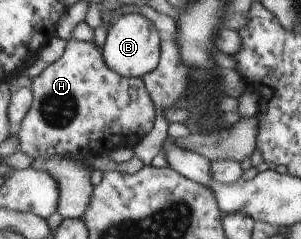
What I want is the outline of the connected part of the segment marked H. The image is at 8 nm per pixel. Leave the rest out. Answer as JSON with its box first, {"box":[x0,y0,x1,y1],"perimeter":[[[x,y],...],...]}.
{"box":[18,38,156,160],"perimeter":[[[71,38],[64,53],[33,79],[34,101],[18,129],[21,152],[33,160],[55,155],[108,154],[116,146],[137,144],[147,136],[156,123],[156,105],[146,82],[128,79],[115,72],[104,61],[102,49],[94,41]]]}

